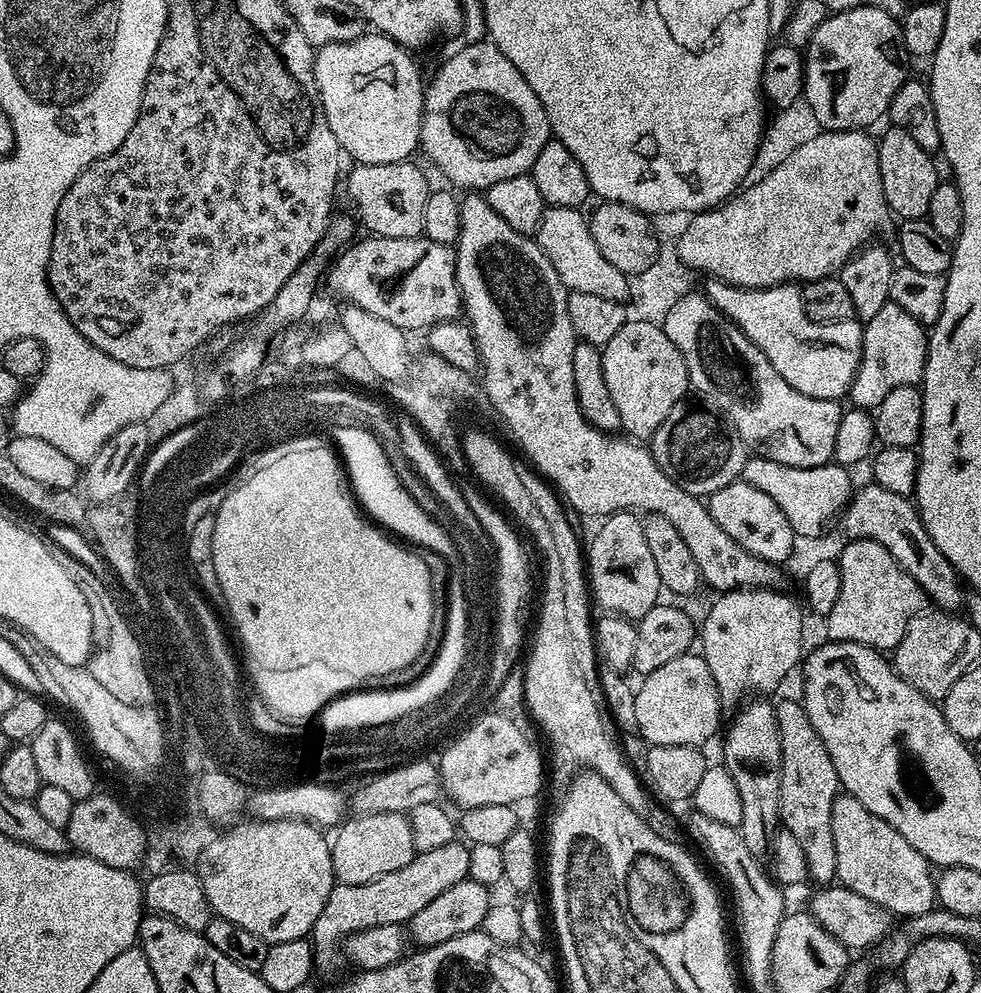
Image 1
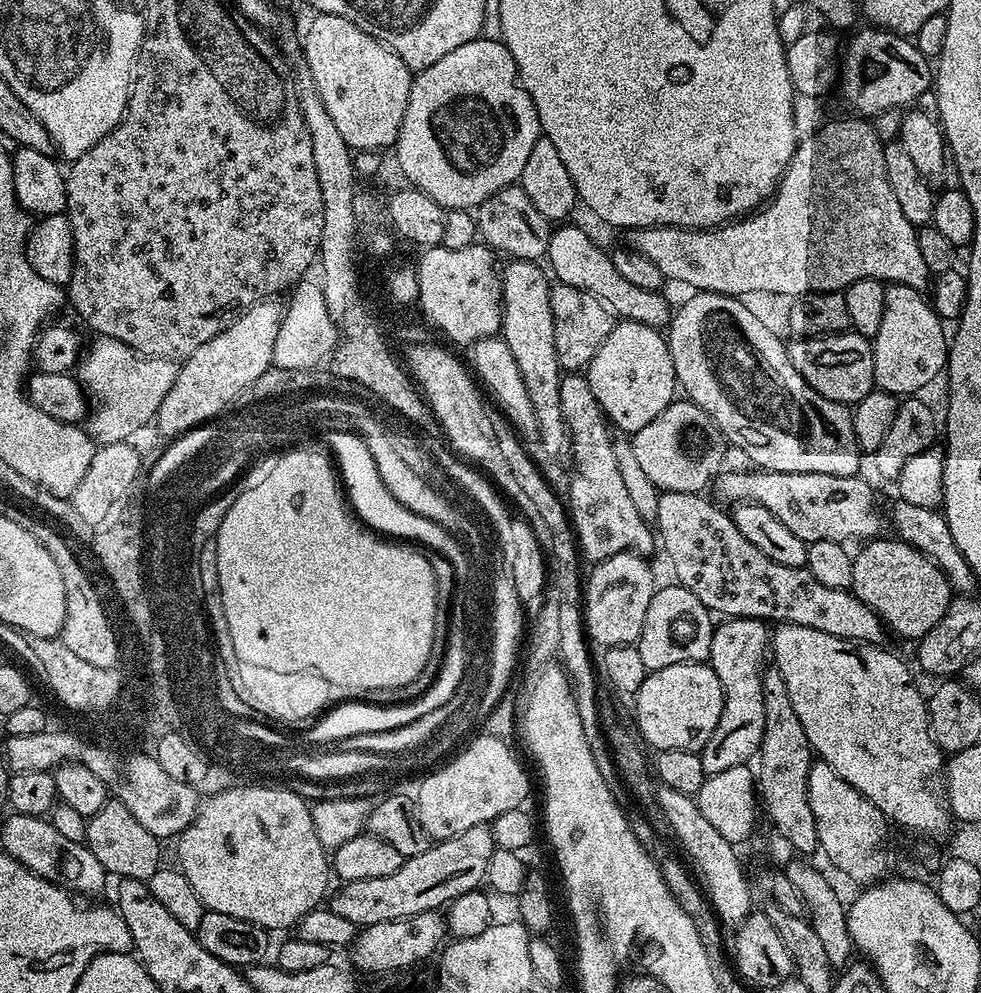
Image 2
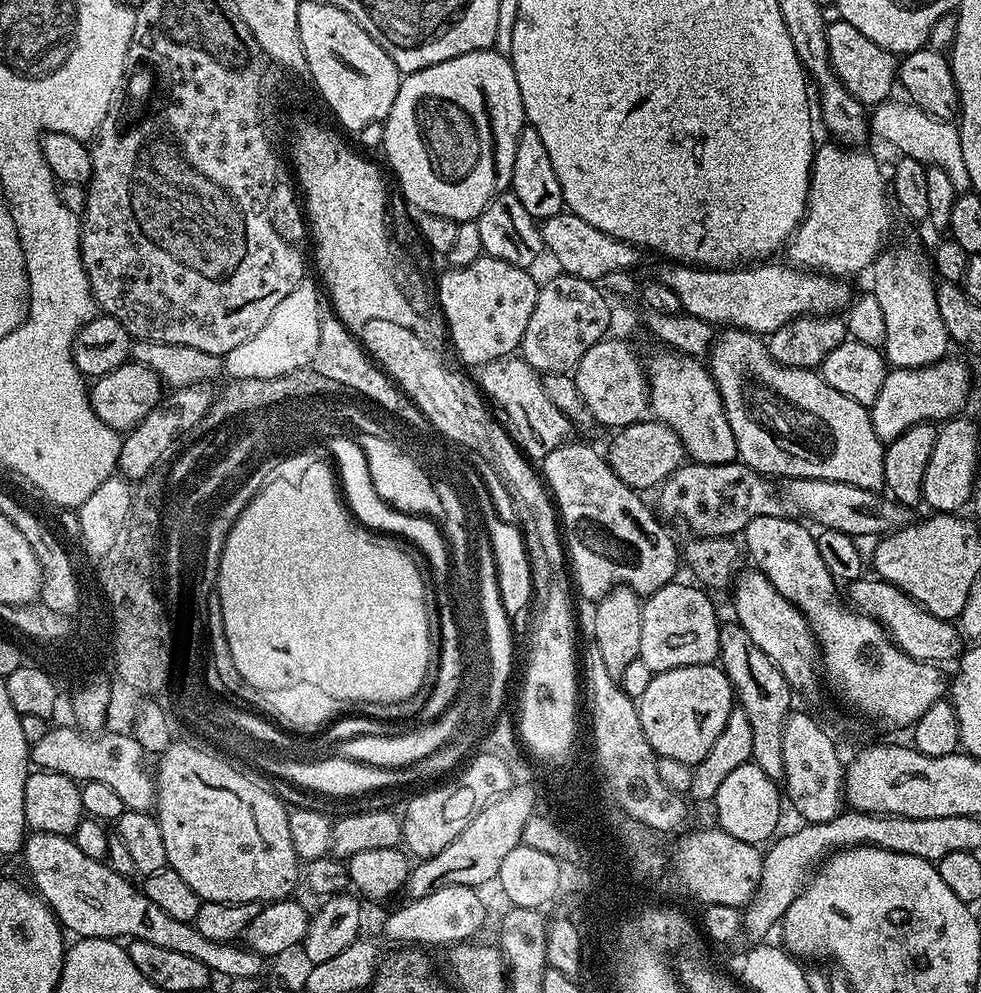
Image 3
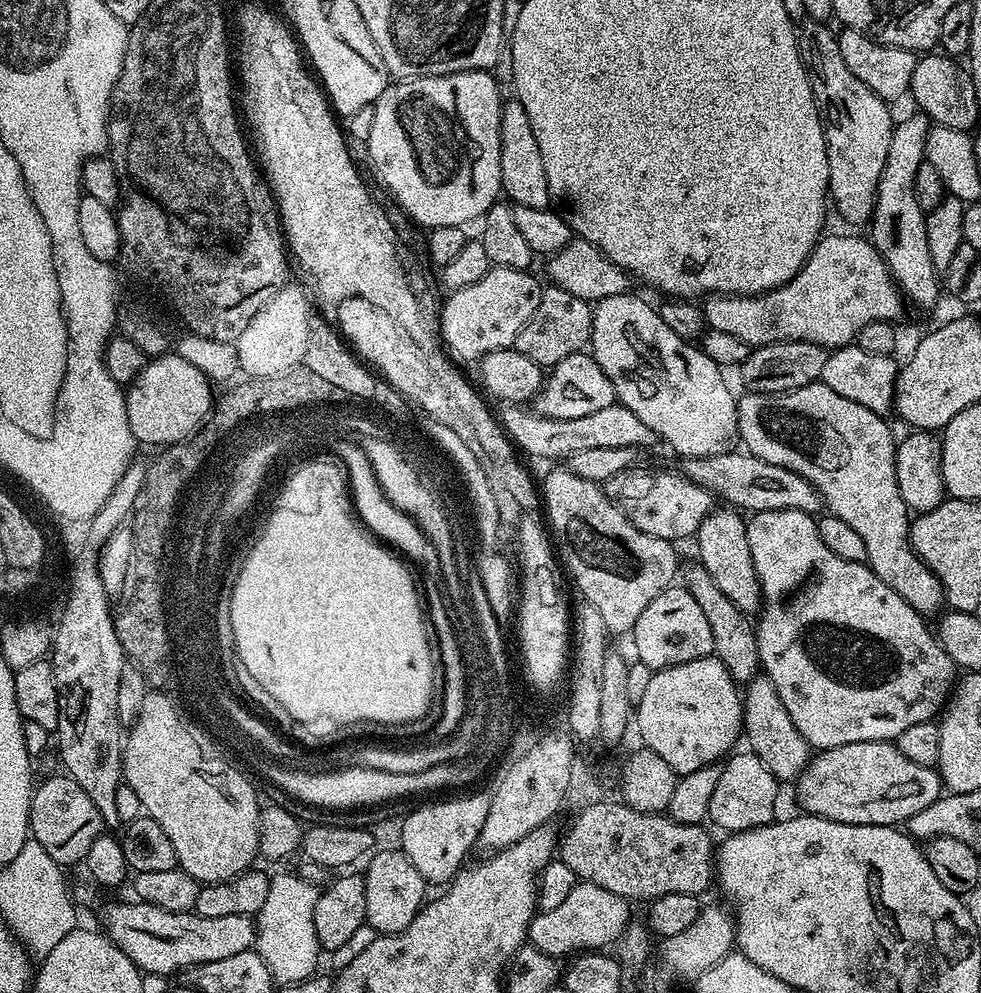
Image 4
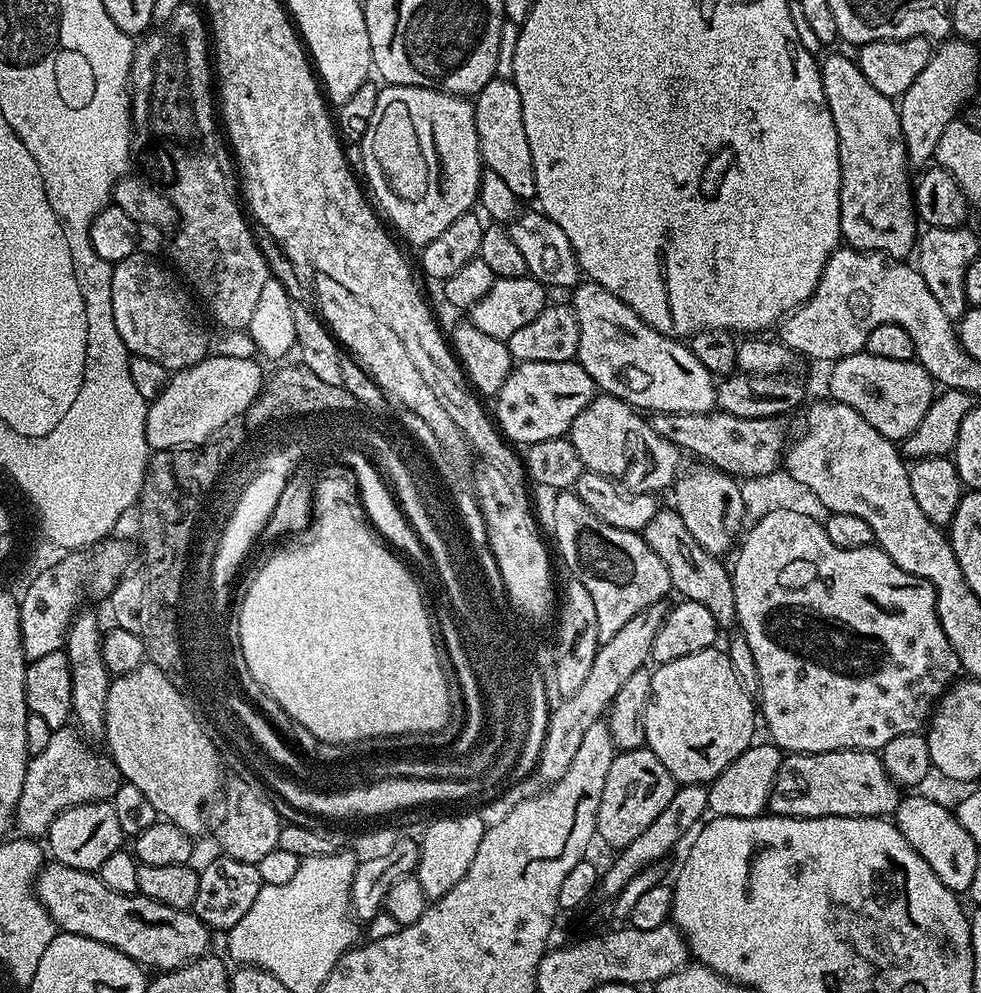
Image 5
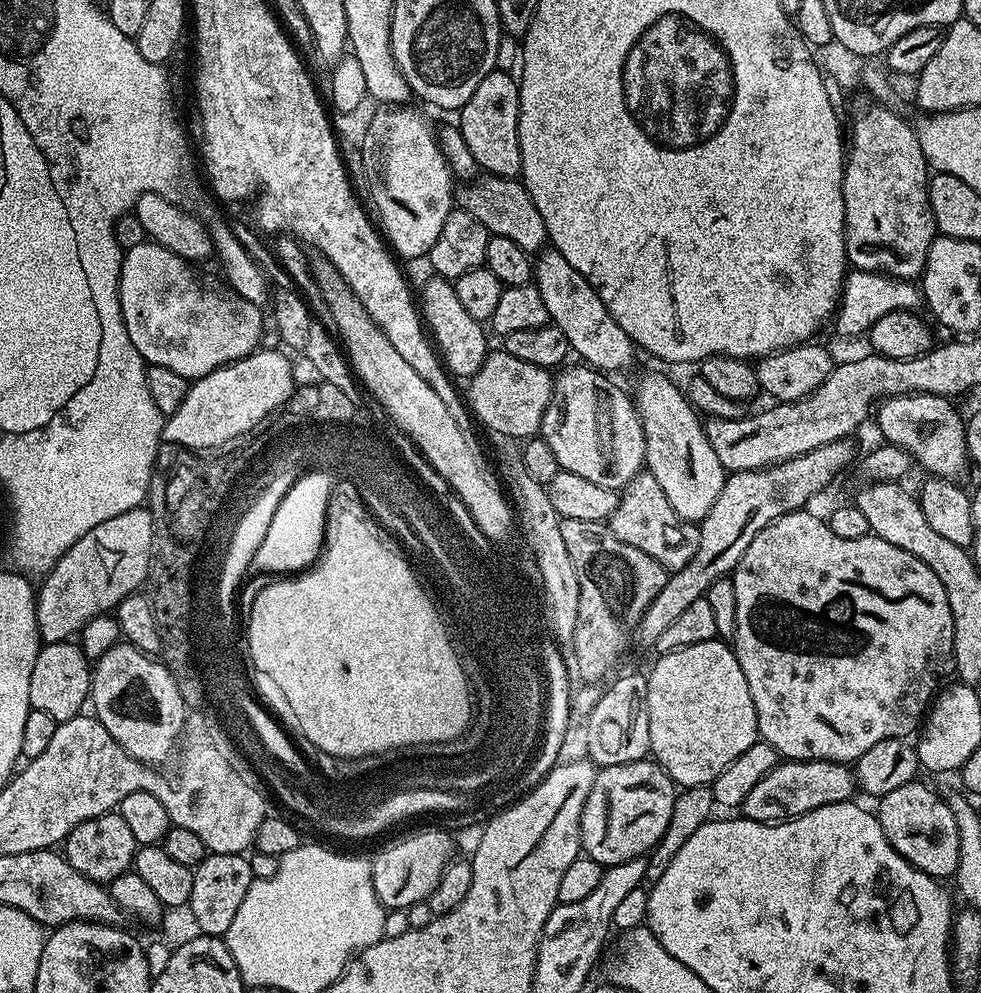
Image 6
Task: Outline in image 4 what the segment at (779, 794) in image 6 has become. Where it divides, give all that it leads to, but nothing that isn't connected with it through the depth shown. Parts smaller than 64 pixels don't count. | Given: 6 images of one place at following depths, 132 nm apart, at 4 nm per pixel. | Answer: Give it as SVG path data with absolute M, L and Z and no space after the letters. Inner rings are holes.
M887 740L874 742L850 742L846 746L834 746L817 751L794 782L796 800L809 816L821 816L843 824L887 824L900 826L918 810L926 810L930 802L942 795L942 781L936 768L918 766L899 752L895 743Z

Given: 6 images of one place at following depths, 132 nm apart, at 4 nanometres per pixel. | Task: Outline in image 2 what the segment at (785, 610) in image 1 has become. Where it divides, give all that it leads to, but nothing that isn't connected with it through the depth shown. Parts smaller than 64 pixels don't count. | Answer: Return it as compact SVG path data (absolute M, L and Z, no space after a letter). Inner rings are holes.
M728 618L715 625L708 660L714 674L718 674L724 691L722 718L710 734L710 742L700 749L702 770L705 776L722 774L734 766L748 764L759 753L762 734L766 730L766 702L762 702L762 669L764 656L770 652L770 628L762 620L742 620ZM724 623L724 624L720 624ZM764 664L764 665L763 665ZM761 667L761 668L760 668Z

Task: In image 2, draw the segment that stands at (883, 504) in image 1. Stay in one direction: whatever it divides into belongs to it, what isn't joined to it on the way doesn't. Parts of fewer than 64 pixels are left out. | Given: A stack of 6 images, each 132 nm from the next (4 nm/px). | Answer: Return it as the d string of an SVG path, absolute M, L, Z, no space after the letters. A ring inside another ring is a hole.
M751 470L744 473L721 471L714 481L715 499L724 506L757 504L766 506L782 526L798 534L805 544L848 540L867 542L879 537L886 516L876 505L876 492L863 480L863 475L839 476L817 472L766 472Z

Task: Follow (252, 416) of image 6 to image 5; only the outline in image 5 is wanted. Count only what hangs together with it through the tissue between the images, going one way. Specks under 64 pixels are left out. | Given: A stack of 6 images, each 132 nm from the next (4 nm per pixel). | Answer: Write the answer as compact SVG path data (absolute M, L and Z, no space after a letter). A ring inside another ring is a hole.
M209 354L194 366L173 371L168 384L148 406L146 414L146 438L152 450L176 449L182 443L202 442L207 435L214 435L227 429L232 419L243 417L260 395L265 383L266 372L256 365L255 359L226 358L223 354Z

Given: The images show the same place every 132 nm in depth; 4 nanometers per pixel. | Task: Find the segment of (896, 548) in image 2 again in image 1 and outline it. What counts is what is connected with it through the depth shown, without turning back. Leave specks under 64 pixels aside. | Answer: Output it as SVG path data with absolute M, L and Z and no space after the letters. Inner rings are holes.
M849 539L838 555L842 574L842 591L838 602L827 616L830 640L858 642L875 648L877 652L891 653L902 642L910 618L925 611L924 591L898 566L898 562L884 547L873 540Z

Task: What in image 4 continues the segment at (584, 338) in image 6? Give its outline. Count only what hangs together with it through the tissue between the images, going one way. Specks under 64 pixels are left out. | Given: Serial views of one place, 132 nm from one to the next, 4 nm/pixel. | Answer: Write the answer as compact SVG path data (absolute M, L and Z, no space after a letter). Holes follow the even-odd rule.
M623 292L614 298L597 300L592 309L594 326L590 354L598 366L602 366L606 378L610 378L617 401L624 404L626 410L634 410L661 441L665 440L684 458L700 459L731 451L739 439L737 397L730 390L723 369L701 347L674 334L674 330L662 322L655 307L651 308L642 297L632 295Z

